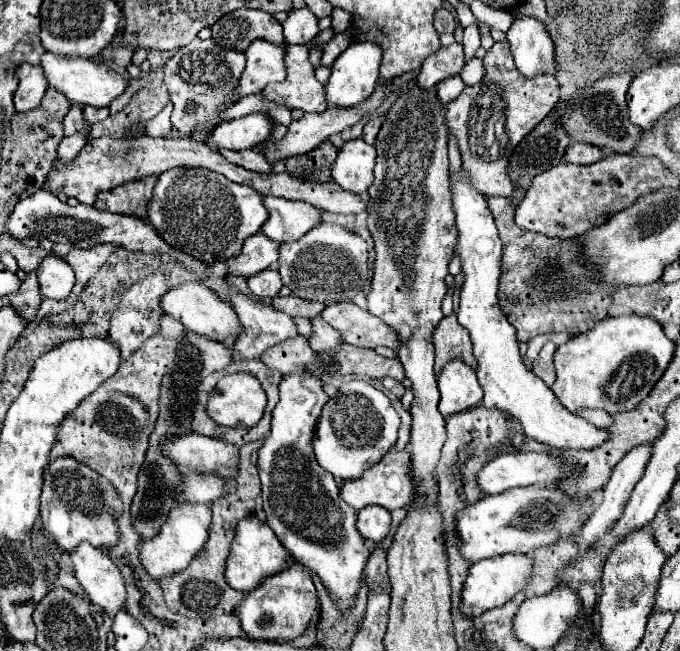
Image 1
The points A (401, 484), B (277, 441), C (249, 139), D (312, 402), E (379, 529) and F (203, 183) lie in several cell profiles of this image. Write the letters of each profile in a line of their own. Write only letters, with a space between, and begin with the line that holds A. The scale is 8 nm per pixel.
A
B D
C
E
F

